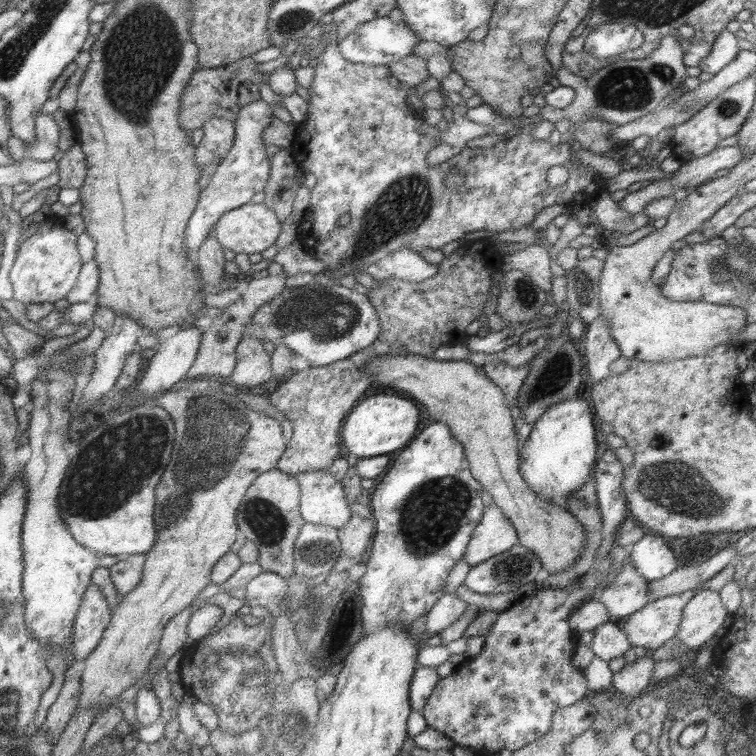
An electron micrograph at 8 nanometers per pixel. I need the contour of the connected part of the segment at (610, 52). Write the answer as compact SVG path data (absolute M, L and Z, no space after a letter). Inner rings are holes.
M625 23L599 24L587 33L583 52L587 52L591 58L616 58L627 50L639 48L641 42L643 35L637 27Z

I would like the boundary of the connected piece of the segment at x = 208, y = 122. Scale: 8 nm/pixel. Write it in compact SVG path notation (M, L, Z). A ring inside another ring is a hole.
M213 116L205 119L203 137L199 144L194 147L193 161L197 167L210 164L211 160L222 160L231 148L234 138L233 122Z

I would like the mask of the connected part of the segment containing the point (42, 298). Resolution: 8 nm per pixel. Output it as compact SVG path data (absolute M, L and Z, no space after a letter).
M48 216L46 220L41 221L39 227L21 243L19 251L15 254L15 261L8 275L9 283L12 286L12 298L19 300L24 305L41 302L54 303L56 300L65 298L66 294L73 288L82 266L81 258L77 253L76 238L77 235L71 230L65 229L62 219L57 216Z

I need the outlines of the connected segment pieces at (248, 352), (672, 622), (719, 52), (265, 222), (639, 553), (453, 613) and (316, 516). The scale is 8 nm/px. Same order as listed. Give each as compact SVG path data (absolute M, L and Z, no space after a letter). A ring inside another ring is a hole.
M244 335L237 343L236 363L226 383L246 390L257 384L262 387L269 378L272 378L270 356L259 340Z
M689 589L657 597L620 621L619 626L625 632L631 647L643 647L651 652L674 638L681 621L682 609L693 594L695 590Z
M723 29L719 35L715 37L712 49L709 51L709 54L699 62L696 70L713 74L733 61L739 51L736 37L733 33L729 32L729 30Z
M247 202L229 210L214 224L214 234L223 249L236 253L262 253L273 245L281 232L280 220L273 210Z
M646 532L628 552L629 563L648 581L667 576L677 566L677 560L665 540L668 539L660 534Z
M445 593L436 600L436 604L427 612L425 632L440 634L447 626L454 624L465 611L467 604L453 593Z
M326 470L305 471L295 476L299 485L299 514L304 522L343 527L351 516L343 484Z

